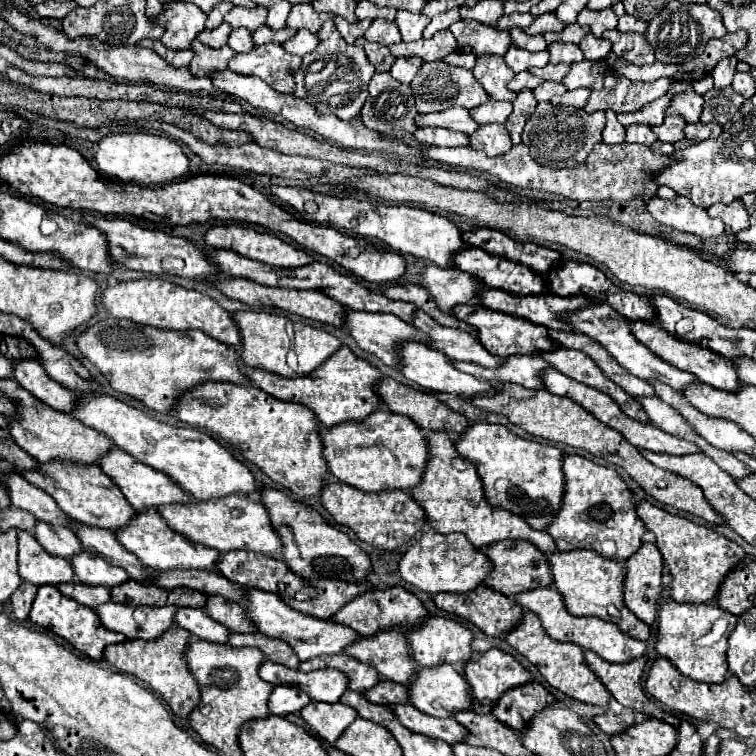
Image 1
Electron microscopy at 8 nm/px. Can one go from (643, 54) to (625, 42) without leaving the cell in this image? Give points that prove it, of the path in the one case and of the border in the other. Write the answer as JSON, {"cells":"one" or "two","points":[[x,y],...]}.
{"cells":"one","points":[[636,38]]}

